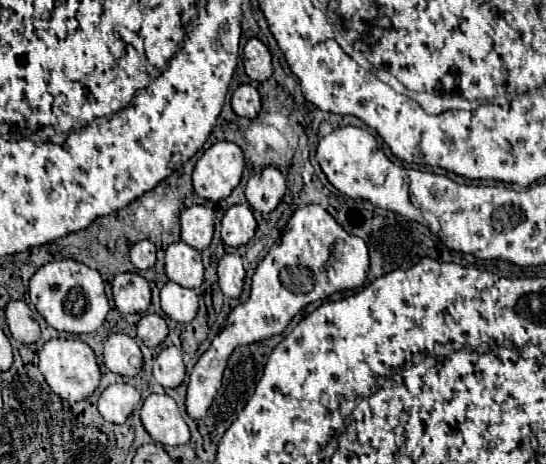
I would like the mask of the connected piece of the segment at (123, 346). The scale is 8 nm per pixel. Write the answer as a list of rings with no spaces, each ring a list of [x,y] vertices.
[[[114,333],[104,343],[104,365],[112,373],[134,377],[142,367],[142,351],[126,333]]]

